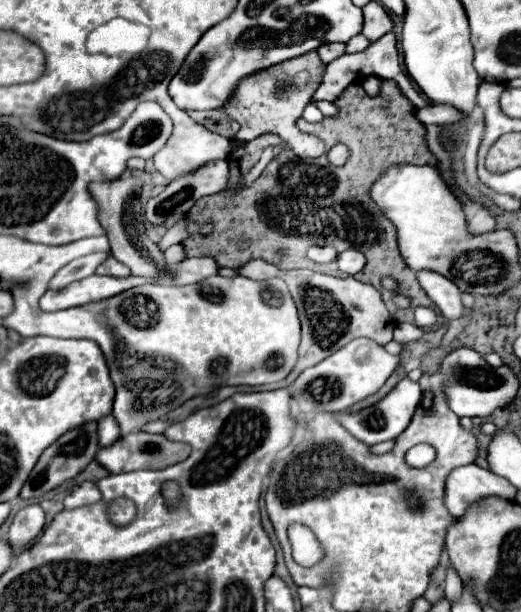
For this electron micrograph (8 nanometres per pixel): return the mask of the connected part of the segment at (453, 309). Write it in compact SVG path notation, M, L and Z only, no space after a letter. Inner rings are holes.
M418 271L418 281L428 293L428 297L436 303L446 319L460 319L466 313L466 307L460 299L460 289L446 277L434 271Z

